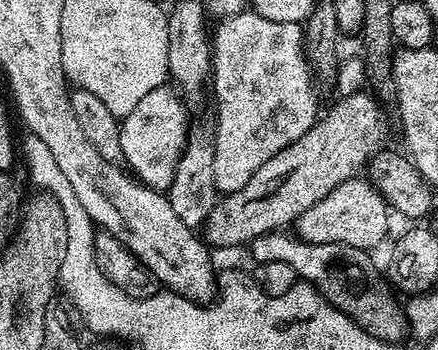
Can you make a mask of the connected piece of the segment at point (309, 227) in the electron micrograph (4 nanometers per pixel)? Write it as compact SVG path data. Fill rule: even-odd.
M358 176L339 184L339 188L327 192L327 196L299 215L295 221L295 234L311 244L335 244L369 252L372 246L384 240L389 230L389 214L391 210L384 196L372 182Z

